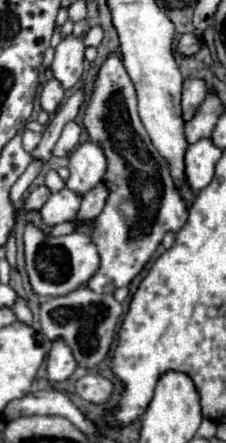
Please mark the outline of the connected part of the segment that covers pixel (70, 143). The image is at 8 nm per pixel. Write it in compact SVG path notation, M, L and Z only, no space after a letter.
M69 122L63 128L63 134L61 134L61 138L57 140L57 144L53 148L53 156L67 156L77 146L79 136L81 136L81 126L75 124L75 122Z

